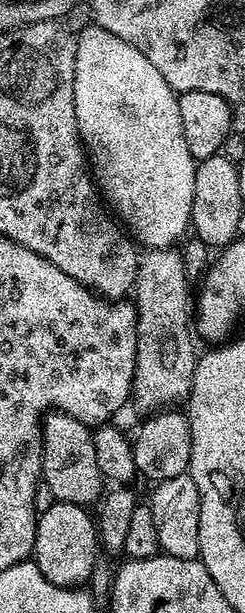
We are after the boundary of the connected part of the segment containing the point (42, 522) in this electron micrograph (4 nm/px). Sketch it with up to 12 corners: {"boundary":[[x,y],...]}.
{"boundary":[[53,501],[32,554],[50,580],[80,588],[96,566],[93,515]]}

